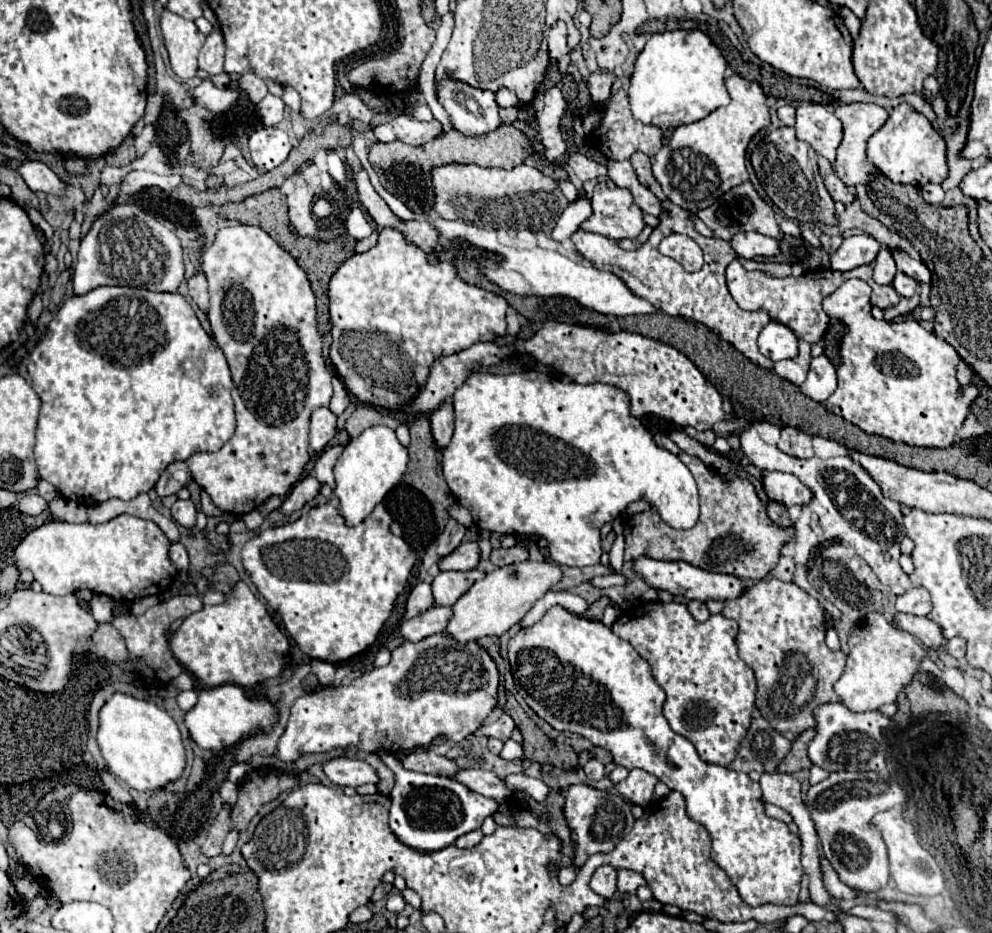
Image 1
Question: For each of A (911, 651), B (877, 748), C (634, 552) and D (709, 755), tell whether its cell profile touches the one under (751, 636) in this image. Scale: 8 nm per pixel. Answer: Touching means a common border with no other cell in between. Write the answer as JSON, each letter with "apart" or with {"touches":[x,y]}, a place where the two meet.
{"A":{"touches":[839,678]},"B":{"touches":[820,706]},"C":{"touches":[762,579]},"D":{"touches":[740,656]}}

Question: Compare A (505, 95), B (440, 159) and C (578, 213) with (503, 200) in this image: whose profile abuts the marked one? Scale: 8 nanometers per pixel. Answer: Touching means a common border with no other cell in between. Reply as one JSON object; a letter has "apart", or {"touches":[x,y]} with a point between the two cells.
{"A":"apart","B":{"touches":[465,163]},"C":{"touches":[558,218]}}

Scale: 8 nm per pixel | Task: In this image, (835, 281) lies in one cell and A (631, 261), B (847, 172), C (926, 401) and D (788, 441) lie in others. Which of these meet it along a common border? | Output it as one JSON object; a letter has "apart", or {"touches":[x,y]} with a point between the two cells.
{"A":{"touches":[734,299]},"B":"apart","C":{"touches":[840,286]},"D":"apart"}

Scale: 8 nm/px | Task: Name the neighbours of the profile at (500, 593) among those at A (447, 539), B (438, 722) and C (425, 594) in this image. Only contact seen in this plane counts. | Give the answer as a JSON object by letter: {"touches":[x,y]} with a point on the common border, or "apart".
{"A":"apart","B":{"touches":[457,640]},"C":"apart"}

